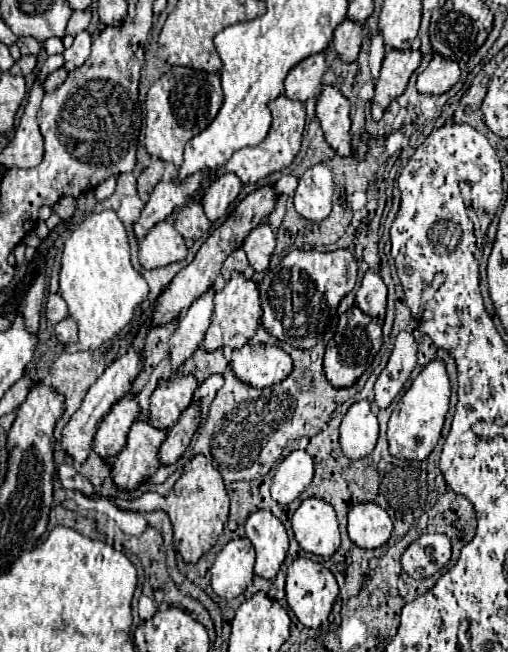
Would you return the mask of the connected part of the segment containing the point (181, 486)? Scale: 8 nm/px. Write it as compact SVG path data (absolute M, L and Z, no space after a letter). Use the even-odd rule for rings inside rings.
M197 454L189 462L183 476L175 482L173 490L163 500L157 500L157 494L149 492L145 496L139 496L137 500L129 500L129 502L115 500L115 502L125 510L135 510L135 512L165 510L173 524L173 544L185 562L197 562L205 552L211 550L211 546L217 542L219 534L223 532L223 524L227 522L227 514L229 514L229 494L225 490L223 478L203 454Z

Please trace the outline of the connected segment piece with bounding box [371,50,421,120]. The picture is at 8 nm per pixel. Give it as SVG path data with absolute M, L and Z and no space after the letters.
M389 50L385 54L381 76L375 84L375 96L371 100L373 120L381 120L391 100L403 94L411 74L419 68L419 64L421 64L421 52Z

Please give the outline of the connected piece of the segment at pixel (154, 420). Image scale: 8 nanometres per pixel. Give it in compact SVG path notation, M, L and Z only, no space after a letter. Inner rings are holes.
M175 376L159 384L151 396L149 424L159 430L169 430L179 414L191 404L191 396L197 388L195 376Z

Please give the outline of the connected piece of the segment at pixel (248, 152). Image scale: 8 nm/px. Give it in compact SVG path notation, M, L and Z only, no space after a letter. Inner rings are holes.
M279 96L273 102L269 102L269 110L273 112L273 128L269 130L269 136L253 146L253 148L241 148L241 152L235 152L229 160L229 164L225 164L225 168L221 168L221 172L217 174L227 174L233 172L241 178L243 184L255 184L261 178L285 170L295 156L301 150L301 140L303 140L303 130L305 130L305 106L299 100L291 100L287 96Z

